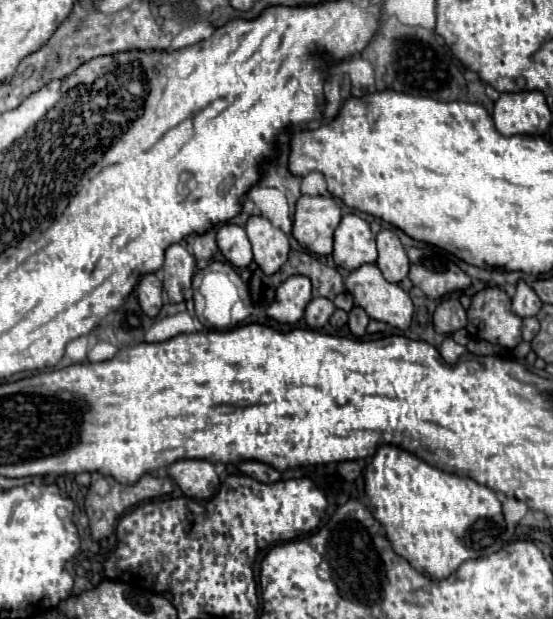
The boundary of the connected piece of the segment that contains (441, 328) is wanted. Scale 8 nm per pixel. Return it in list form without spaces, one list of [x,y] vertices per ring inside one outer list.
[[[458,299],[442,301],[434,311],[434,329],[442,335],[452,335],[466,325],[466,311]]]

